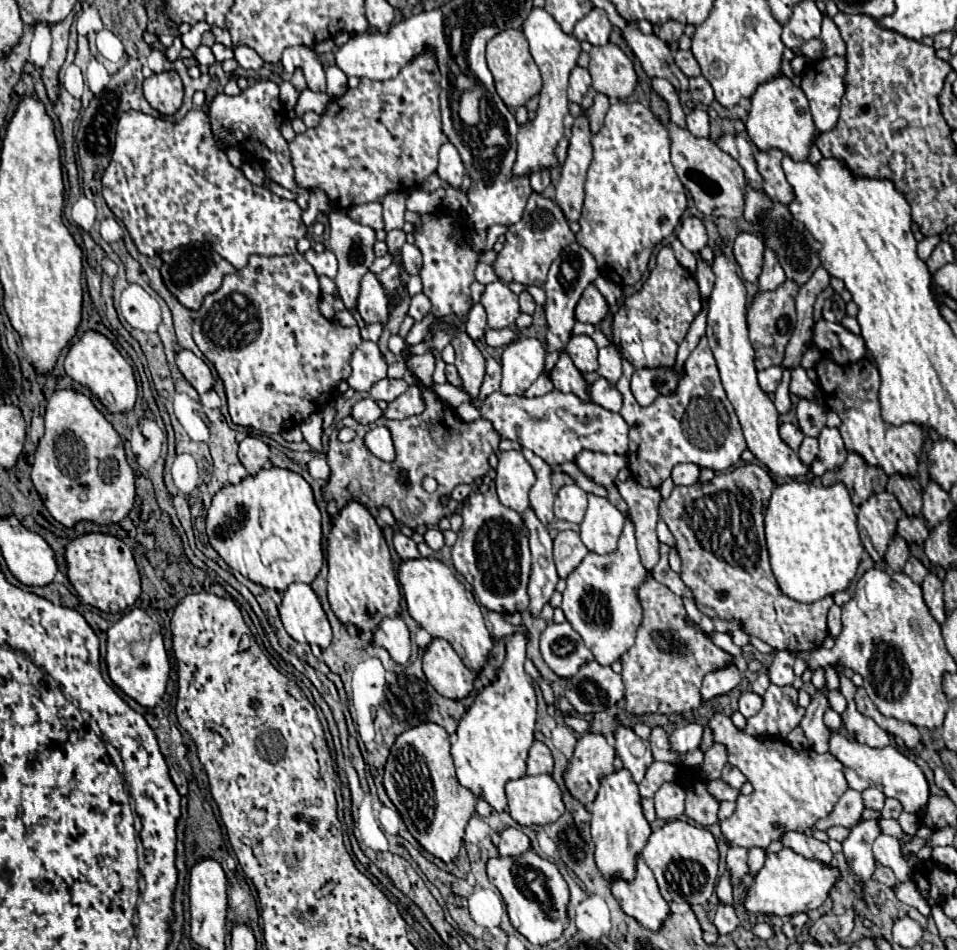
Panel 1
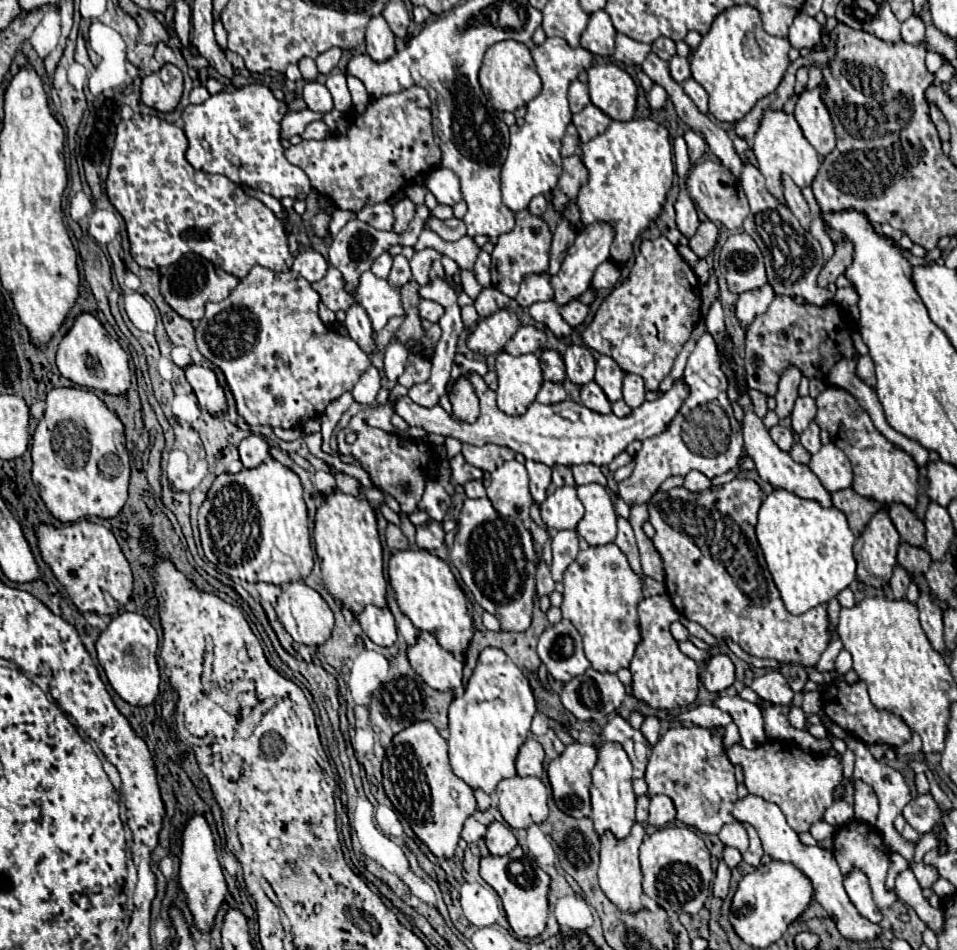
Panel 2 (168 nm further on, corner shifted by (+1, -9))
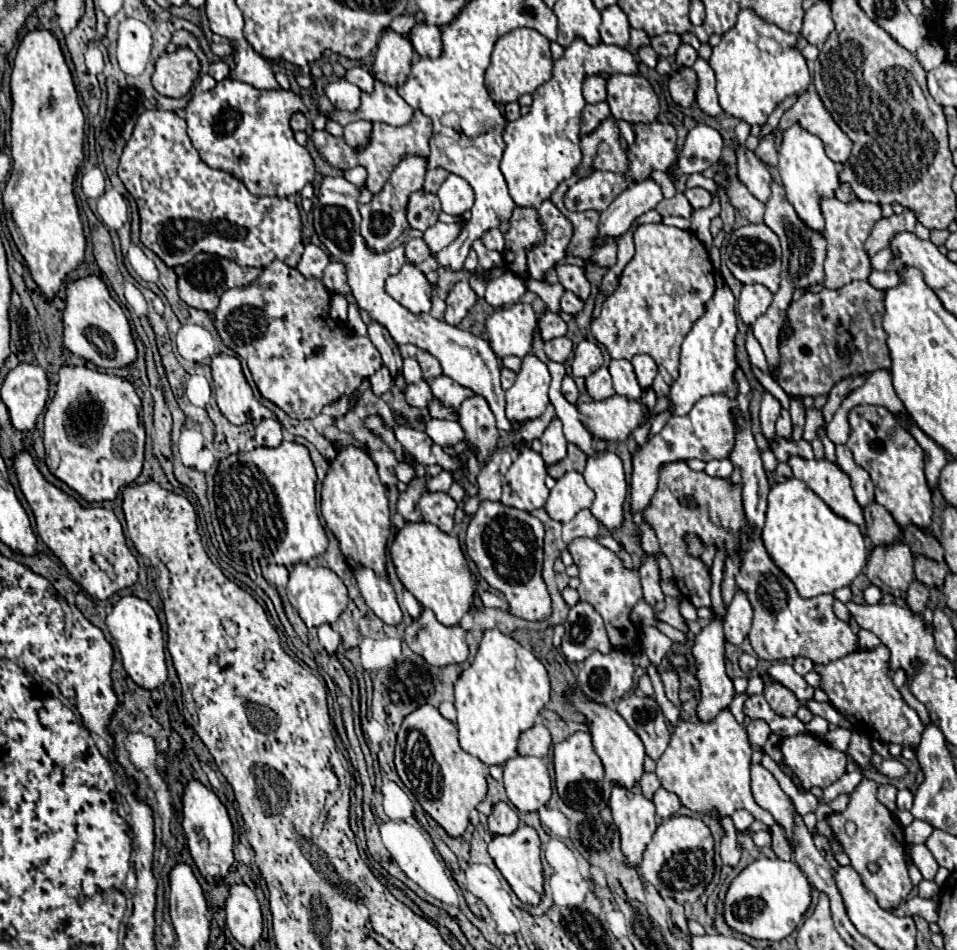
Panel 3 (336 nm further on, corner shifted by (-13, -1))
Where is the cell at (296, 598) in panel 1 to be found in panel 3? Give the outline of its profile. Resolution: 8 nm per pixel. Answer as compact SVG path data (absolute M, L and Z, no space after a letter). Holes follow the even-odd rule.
M302 562L292 566L286 590L288 590L290 604L298 610L300 618L306 622L308 628L336 622L336 618L344 612L344 608L348 604L348 590L344 586L342 578L338 578L336 572L332 572L330 568L324 568L324 566L310 566L310 564L302 564Z

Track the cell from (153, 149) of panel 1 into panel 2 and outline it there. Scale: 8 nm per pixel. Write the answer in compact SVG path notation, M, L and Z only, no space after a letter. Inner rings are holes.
M134 114L132 120L122 120L116 128L116 144L112 150L110 174L106 180L106 194L110 204L122 214L130 238L132 258L138 266L154 270L154 266L170 266L182 254L196 252L228 274L244 278L252 266L266 266L274 272L288 272L294 256L288 250L288 234L284 220L280 220L260 200L250 198L238 184L226 176L194 170L186 162L186 134L182 128L168 124L158 116Z

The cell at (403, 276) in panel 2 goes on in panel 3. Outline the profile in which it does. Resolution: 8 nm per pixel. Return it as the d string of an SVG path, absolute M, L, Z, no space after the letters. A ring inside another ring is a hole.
M410 238L406 242L406 260L412 264L422 264L426 258L430 258L432 252L428 244L422 238Z

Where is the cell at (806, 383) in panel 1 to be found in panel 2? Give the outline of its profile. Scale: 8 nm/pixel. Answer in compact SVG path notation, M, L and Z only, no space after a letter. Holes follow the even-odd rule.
M800 396L792 410L792 430L800 434L810 424L810 420L814 420L814 416L816 416L816 400L812 396Z

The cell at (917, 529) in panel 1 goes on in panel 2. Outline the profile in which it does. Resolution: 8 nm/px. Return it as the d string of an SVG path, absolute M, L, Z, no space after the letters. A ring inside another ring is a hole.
M906 542L900 544L898 548L898 564L902 568L908 570L908 574L918 574L918 572L926 572L930 566L932 558L924 548L918 546L910 546Z

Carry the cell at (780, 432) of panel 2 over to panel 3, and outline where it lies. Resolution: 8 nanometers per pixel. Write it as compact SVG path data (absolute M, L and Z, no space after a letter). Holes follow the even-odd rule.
M786 408L780 410L780 416L776 420L776 436L780 438L788 438L792 434L792 422L790 422L790 414Z

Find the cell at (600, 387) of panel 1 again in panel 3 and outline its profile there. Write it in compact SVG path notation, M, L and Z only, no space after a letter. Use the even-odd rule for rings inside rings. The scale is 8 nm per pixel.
M600 366L594 374L590 374L586 378L586 390L594 400L604 400L614 394L612 378L610 378L610 372L606 366Z

